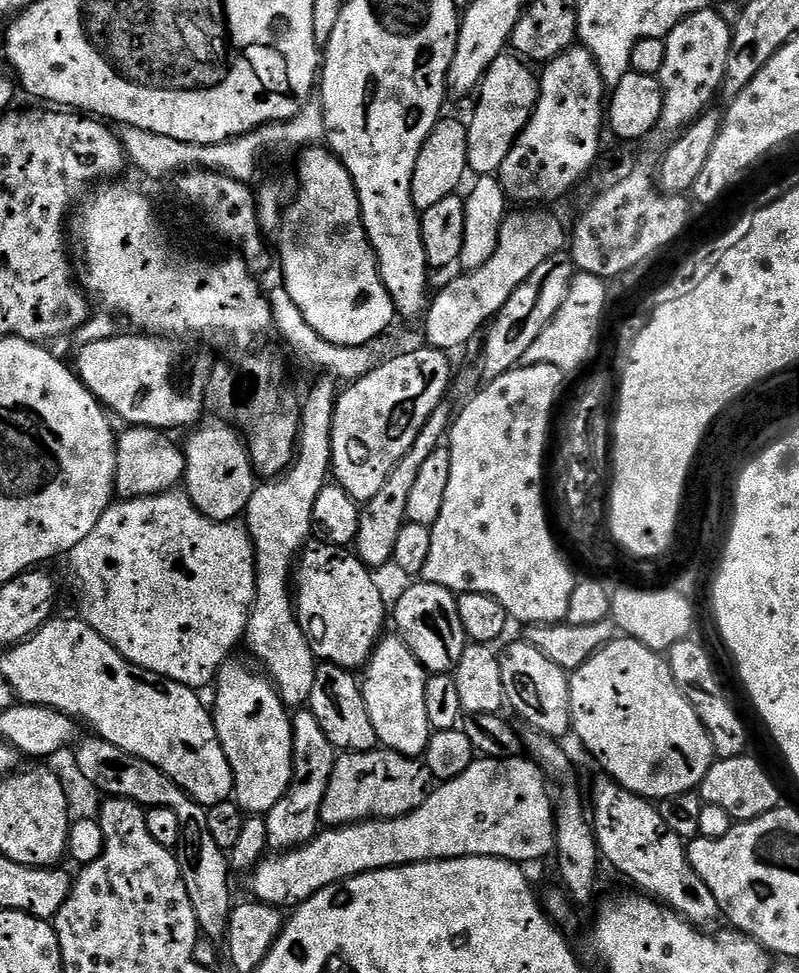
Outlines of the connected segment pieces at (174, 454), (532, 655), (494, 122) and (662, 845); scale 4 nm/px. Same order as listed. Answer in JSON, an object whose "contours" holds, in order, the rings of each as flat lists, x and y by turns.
{"contours":[[[129,427,128,432,120,432,116,442,116,489,121,497,157,496,159,492,171,492,183,481,184,454,167,440,163,431,154,428]],[[520,638,517,644,508,644,499,653,502,666,502,686,507,707,513,708,529,725,529,729,541,732,543,736,561,738,569,735,572,726,570,710,569,673,558,667,542,650,530,646]],[[505,54,492,63,490,70,486,70,475,97,476,109,472,112,472,120,467,121,466,158,469,173,477,177,496,176,518,134,522,134,530,122,538,102,540,82,537,73,532,73,527,67,531,68,521,57]],[[603,779,593,786,592,804,590,800,590,823,596,833,596,844,600,847,601,857,607,863,609,860,622,875,629,876,641,893,659,900,672,911,679,912,685,920,697,926,704,926,707,920,721,919,722,913,714,894,710,894,710,886,702,882,702,878,688,860,686,841,674,834,674,830,670,830,666,822,662,822,659,807,653,801,645,800,643,796,635,796,633,792,621,788,615,780]]]}

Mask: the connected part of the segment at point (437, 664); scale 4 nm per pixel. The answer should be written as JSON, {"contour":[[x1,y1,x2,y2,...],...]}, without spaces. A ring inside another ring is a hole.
{"contour":[[412,582,396,600,395,631,429,674,448,674,462,658,466,643,462,618,458,618,457,593,437,584]]}

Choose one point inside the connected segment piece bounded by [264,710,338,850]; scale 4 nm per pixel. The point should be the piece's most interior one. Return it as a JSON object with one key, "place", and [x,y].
{"place":[296,820]}

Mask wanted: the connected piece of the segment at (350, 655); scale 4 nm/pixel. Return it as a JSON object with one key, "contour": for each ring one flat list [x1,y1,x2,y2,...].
{"contour":[[309,542,304,545,294,568,294,607,302,634,317,661,337,664,349,670,360,670,367,665,372,651,386,632,384,596,372,576,375,576,373,569,364,564,351,547,323,542]]}

